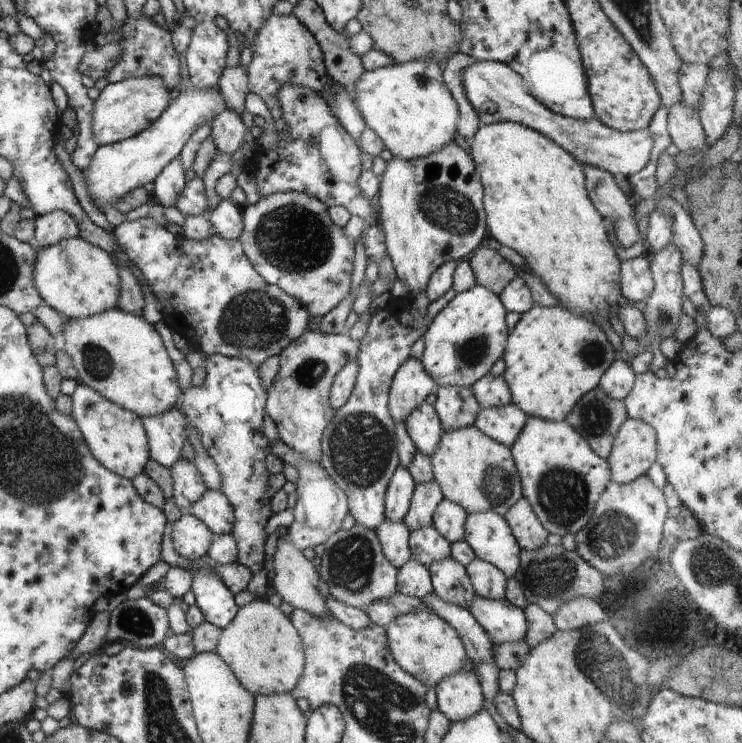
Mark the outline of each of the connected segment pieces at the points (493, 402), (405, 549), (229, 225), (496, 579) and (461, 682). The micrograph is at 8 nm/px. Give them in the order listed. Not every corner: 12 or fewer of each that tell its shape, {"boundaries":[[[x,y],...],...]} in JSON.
{"boundaries":[[[488,373],[472,386],[482,408],[506,406],[512,394],[502,375]],[[385,518],[375,531],[396,570],[411,559],[408,528]],[[222,199],[208,214],[214,232],[238,240],[242,209]],[[476,557],[465,569],[476,595],[505,599],[507,578]],[[462,669],[435,688],[438,709],[462,722],[483,709],[474,671]]]}

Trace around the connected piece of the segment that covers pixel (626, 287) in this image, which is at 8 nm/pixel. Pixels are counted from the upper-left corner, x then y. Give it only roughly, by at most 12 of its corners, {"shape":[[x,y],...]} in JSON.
{"shape":[[644,255],[621,262],[621,294],[646,302],[654,290]]}

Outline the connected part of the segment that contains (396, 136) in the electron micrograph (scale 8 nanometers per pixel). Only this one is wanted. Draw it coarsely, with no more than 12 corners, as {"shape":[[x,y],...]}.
{"shape":[[436,60],[364,71],[366,126],[393,157],[455,142],[459,110]]}

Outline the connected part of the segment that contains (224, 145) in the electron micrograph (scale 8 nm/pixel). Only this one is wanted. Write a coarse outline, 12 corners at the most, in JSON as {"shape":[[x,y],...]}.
{"shape":[[226,108],[212,120],[212,140],[232,155],[243,146],[248,128]]}

